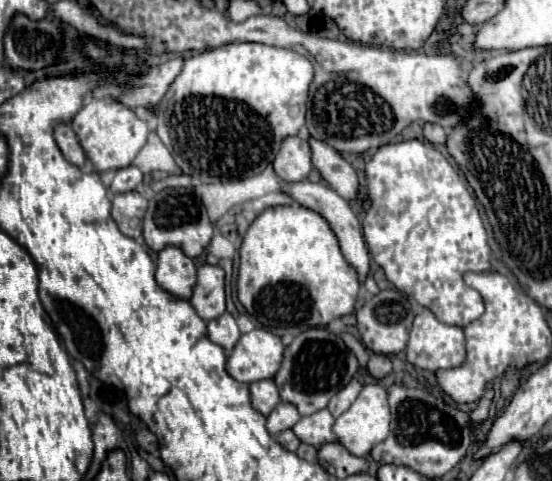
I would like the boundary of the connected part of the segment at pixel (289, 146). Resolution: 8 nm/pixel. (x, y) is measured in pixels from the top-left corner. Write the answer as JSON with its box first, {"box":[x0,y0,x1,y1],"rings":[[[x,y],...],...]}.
{"box":[274,136,312,182],"rings":[[[292,136],[282,142],[282,148],[274,160],[274,172],[284,182],[302,182],[312,170],[310,146],[306,140]]]}

